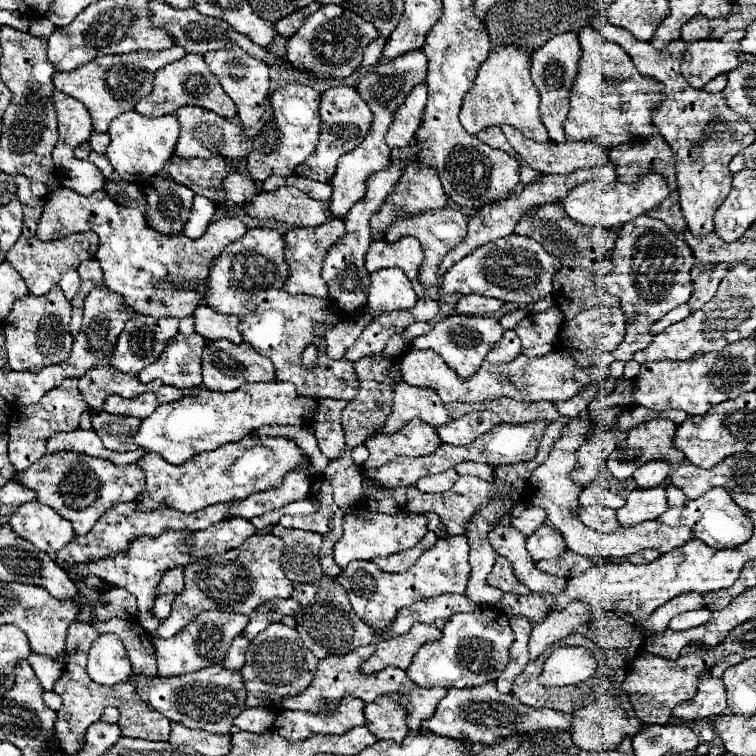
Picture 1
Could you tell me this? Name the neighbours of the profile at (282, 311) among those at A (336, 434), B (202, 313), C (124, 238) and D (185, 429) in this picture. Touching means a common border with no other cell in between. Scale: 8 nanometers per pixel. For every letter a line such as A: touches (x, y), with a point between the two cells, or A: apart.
A: touches (333, 397)
B: touches (228, 313)
C: touches (214, 260)
D: touches (296, 389)

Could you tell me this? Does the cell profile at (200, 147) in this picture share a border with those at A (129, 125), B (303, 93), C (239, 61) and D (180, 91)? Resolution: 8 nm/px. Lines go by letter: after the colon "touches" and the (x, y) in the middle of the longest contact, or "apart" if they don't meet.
A: touches (179, 131)
B: touches (251, 149)
C: touches (240, 124)
D: touches (207, 110)

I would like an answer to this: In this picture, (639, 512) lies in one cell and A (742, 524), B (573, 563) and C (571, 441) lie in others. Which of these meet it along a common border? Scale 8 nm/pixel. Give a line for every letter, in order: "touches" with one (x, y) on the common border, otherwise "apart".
A: touches (667, 502)
B: apart
C: touches (639, 523)

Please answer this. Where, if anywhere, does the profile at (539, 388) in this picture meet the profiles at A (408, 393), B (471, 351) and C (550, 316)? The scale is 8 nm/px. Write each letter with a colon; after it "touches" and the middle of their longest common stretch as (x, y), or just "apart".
A: touches (425, 387)
B: touches (447, 364)
C: touches (536, 356)

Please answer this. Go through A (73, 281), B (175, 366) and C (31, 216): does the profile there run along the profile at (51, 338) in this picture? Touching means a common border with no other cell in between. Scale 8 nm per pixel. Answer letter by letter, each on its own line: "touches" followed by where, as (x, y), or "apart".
A: touches (63, 293)
B: apart
C: touches (46, 292)

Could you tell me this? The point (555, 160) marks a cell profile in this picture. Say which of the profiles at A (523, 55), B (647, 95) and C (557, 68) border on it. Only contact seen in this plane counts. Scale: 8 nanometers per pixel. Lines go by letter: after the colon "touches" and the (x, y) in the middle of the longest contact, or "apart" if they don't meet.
A: touches (524, 134)
B: touches (588, 140)
C: touches (557, 142)

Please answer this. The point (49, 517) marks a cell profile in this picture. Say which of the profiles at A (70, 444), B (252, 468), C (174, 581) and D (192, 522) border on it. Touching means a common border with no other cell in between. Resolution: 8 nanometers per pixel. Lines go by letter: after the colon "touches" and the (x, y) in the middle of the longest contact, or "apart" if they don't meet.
A: apart
B: apart
C: apart
D: touches (64, 546)

